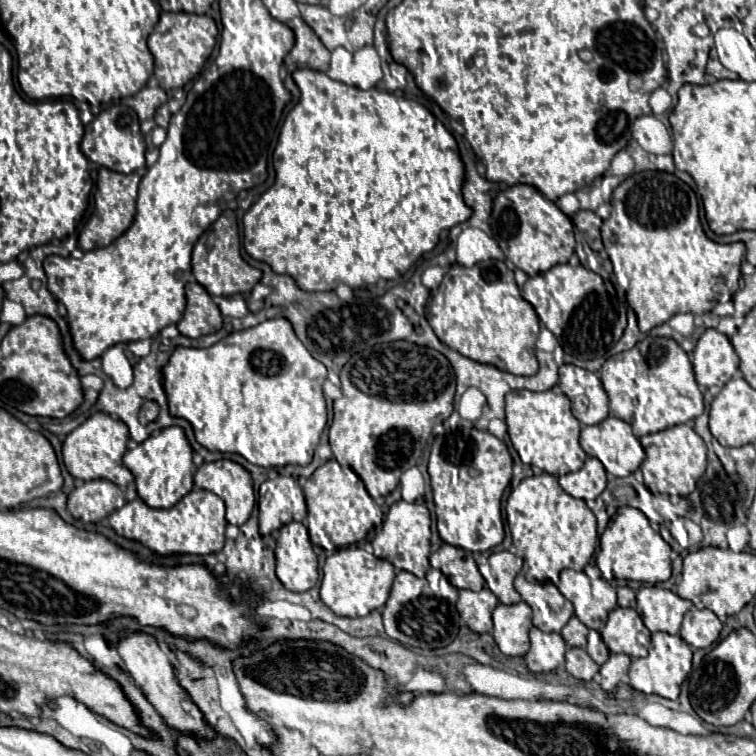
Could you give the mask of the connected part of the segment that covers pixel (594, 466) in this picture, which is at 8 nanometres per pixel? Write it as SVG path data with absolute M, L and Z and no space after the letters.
M587 458L581 470L561 476L559 484L573 498L595 500L607 486L607 472L597 458Z

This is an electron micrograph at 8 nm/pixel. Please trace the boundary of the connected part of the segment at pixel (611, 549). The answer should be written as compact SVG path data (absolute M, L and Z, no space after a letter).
M623 506L617 510L615 518L609 522L607 530L601 536L599 554L595 558L601 576L611 582L613 578L623 580L639 580L645 584L665 582L671 576L671 546L655 532L647 520L647 516L631 506Z

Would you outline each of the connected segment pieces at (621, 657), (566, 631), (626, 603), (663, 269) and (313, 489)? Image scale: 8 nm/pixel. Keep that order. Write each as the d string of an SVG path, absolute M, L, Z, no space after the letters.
M611 654L609 660L601 666L599 674L601 674L601 688L611 692L615 690L615 686L623 680L623 676L627 674L631 664L631 658L627 654Z
M573 616L573 618L565 624L565 628L561 630L561 636L565 638L565 642L567 642L569 646L585 648L585 646L587 646L587 632L589 632L589 628L587 628L577 616Z
M629 586L617 588L617 598L619 598L619 606L621 606L621 608L635 606L635 592L633 592Z
M639 172L623 180L613 192L611 216L601 232L615 273L617 298L635 310L641 332L679 312L711 312L717 302L730 301L739 286L745 244L711 242L699 222L695 192L673 174Z
M333 458L327 464L319 466L303 486L309 516L307 529L314 545L326 549L328 552L341 547L355 544L367 536L367 532L383 522L381 508L373 502L369 492L365 490L361 478L357 474L347 474Z

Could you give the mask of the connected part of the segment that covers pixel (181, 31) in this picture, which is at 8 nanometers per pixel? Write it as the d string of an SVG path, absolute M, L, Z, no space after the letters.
M163 12L157 26L149 36L149 50L155 56L155 78L165 90L183 88L193 80L207 58L211 56L217 42L217 24L211 16L187 14L187 12Z

